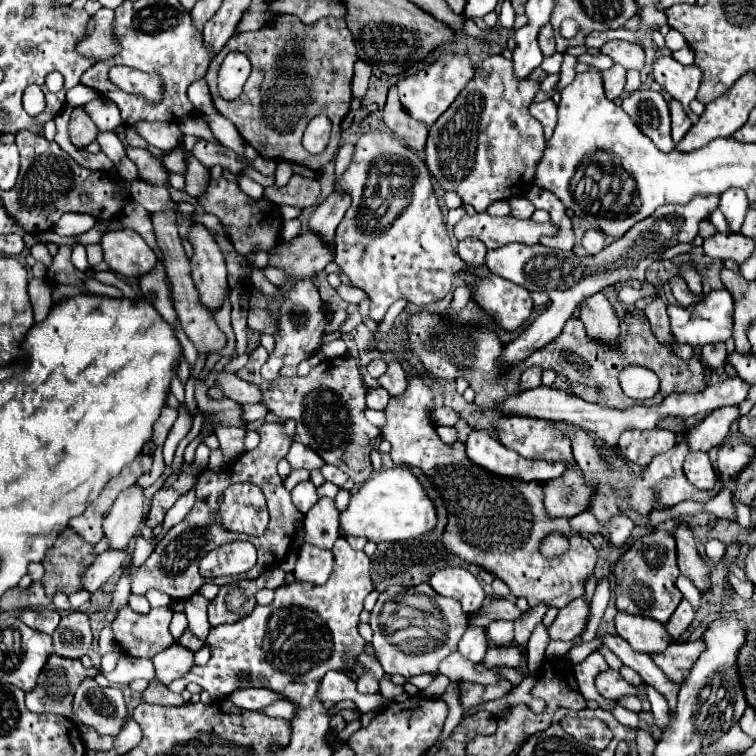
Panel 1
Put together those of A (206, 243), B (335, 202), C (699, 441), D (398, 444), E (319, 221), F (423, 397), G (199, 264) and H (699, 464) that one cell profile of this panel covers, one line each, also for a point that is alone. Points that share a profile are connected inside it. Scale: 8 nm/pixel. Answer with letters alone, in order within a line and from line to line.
A G
B E
C
D F
H

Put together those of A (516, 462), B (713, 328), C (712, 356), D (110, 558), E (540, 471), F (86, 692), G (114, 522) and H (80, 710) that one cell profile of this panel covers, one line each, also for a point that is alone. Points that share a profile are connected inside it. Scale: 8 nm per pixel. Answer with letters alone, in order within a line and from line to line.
A E
B
C
D
F H
G

